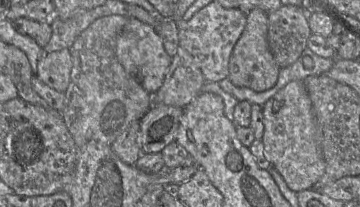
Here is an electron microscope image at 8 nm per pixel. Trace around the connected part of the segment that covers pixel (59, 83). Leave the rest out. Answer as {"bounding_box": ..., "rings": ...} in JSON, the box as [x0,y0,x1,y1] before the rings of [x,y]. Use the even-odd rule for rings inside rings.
{"bounding_box":[36,49,73,93],"rings":[[[69,49],[48,52],[38,61],[36,77],[47,86],[65,93],[73,62]]]}

